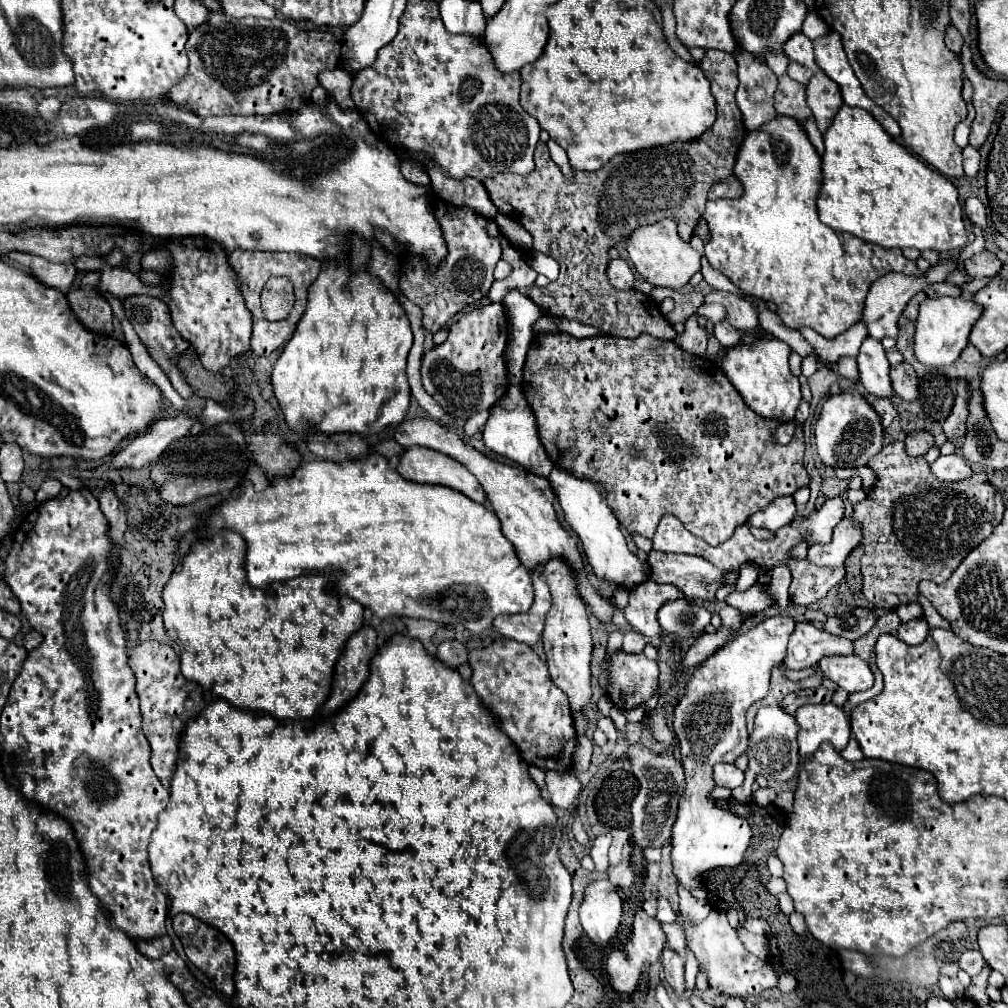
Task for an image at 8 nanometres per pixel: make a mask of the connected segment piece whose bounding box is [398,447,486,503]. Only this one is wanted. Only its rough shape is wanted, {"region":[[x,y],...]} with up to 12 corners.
{"region":[[406,449],[398,473],[486,501],[462,463],[434,449]]}

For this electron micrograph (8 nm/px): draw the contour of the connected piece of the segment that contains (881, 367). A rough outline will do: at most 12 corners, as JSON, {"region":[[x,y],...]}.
{"region":[[866,337],[856,361],[868,393],[894,397],[890,363],[878,339]]}

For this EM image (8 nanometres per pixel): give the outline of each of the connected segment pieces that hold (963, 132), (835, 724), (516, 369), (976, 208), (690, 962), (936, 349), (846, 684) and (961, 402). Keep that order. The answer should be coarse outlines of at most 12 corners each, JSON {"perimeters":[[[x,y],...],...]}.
{"perimeters":[[[972,102],[968,116],[954,131],[954,141],[962,149],[968,145],[970,125],[976,116]],[[834,703],[804,705],[794,719],[800,727],[802,757],[822,741],[842,751],[850,721]],[[516,289],[502,305],[510,321],[508,379],[520,385],[532,325],[542,311]],[[978,197],[964,203],[968,219],[982,231],[990,225],[986,205]],[[692,951],[684,953],[686,988],[693,992],[696,986],[698,967]],[[972,299],[920,303],[914,353],[952,365],[982,315]],[[828,655],[818,667],[846,691],[874,685],[872,669],[858,655]],[[958,381],[944,435],[956,443],[966,435],[966,381]]]}

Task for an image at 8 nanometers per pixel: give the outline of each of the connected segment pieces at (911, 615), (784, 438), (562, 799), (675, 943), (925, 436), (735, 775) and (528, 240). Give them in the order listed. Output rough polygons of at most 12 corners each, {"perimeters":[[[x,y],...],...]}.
{"perimeters":[[[920,603],[900,605],[896,609],[902,621],[924,617]],[[782,423],[772,431],[778,445],[786,445],[794,437],[796,423]],[[572,771],[546,773],[552,805],[574,811],[580,781]],[[678,923],[662,925],[672,951],[684,953],[686,939]],[[928,431],[906,435],[904,445],[910,457],[924,455],[934,447]],[[734,763],[714,765],[714,781],[720,787],[740,787],[744,771]],[[502,215],[494,217],[506,239],[524,247],[532,247],[530,235],[520,223]]]}

